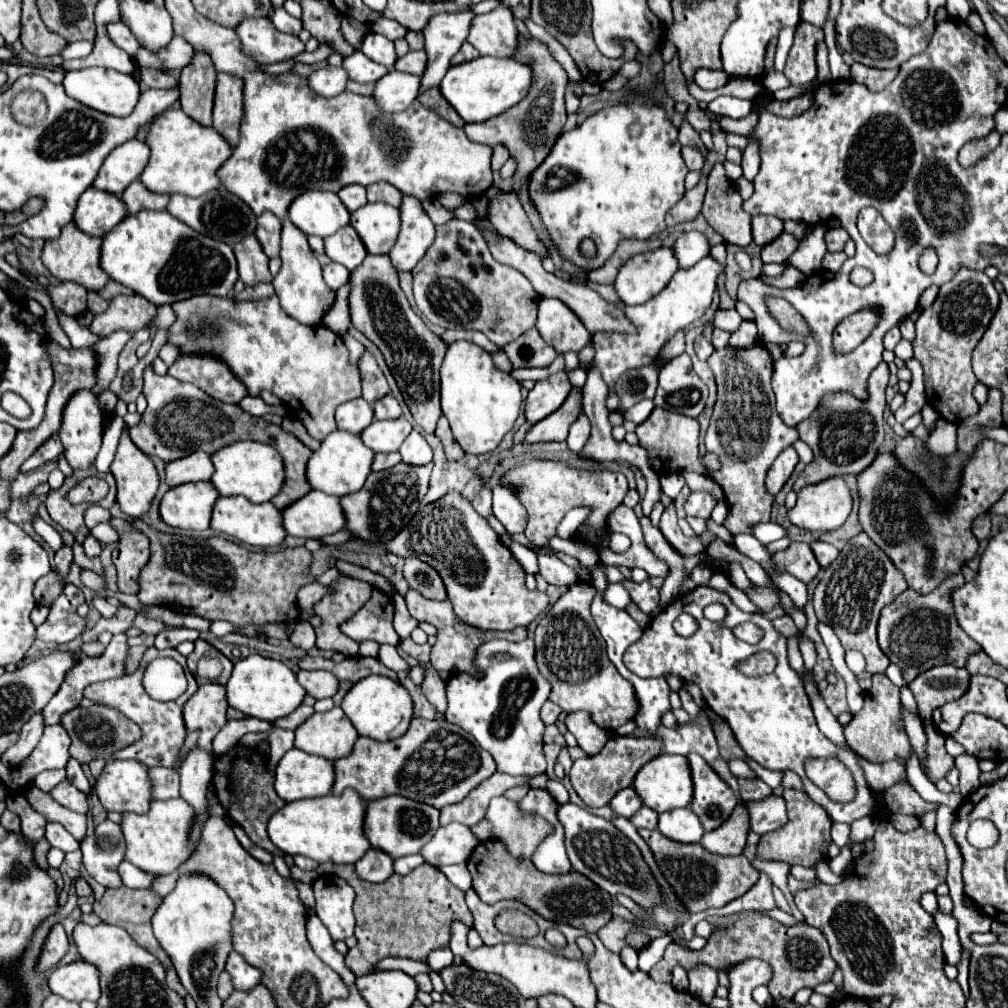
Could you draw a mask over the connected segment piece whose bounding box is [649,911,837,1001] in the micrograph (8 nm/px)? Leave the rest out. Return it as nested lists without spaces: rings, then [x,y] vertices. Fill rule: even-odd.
[[[737,913],[731,917],[709,917],[711,923],[719,927],[717,933],[709,937],[709,943],[701,951],[687,951],[679,943],[669,943],[661,961],[653,965],[649,971],[651,979],[669,983],[671,981],[671,971],[679,963],[685,969],[691,969],[699,963],[707,963],[713,969],[725,969],[731,963],[743,961],[745,957],[759,957],[763,961],[769,961],[773,965],[773,979],[769,983],[769,993],[775,1001],[787,999],[791,1001],[795,993],[803,987],[815,987],[819,983],[831,981],[831,975],[837,969],[837,963],[829,955],[829,945],[825,935],[811,927],[809,923],[801,921],[793,927],[785,927],[765,915],[759,913]]]

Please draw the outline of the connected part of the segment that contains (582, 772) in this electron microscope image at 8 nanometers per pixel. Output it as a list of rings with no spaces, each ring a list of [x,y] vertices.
[[[613,737],[607,741],[607,745],[601,749],[599,755],[577,759],[573,763],[573,769],[569,771],[571,785],[577,791],[577,795],[587,803],[589,807],[603,807],[611,801],[611,797],[629,787],[633,783],[635,773],[653,757],[657,757],[661,751],[661,741],[655,739],[631,739],[631,737]]]

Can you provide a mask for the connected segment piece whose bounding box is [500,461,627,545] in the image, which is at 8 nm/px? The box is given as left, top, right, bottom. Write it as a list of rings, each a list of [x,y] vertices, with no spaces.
[[[525,461],[523,465],[516,465],[502,478],[501,484],[511,484],[517,489],[517,495],[527,513],[527,539],[537,545],[547,545],[549,537],[555,535],[557,523],[563,515],[581,505],[589,505],[593,513],[585,523],[593,529],[603,529],[607,523],[607,515],[623,501],[627,493],[627,479],[623,473],[615,471],[577,471],[569,469],[563,463],[553,461]]]

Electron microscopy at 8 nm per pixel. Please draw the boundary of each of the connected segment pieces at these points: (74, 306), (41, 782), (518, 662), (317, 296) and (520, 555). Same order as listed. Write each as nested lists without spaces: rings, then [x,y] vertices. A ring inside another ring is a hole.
[[[59,283],[53,289],[51,287],[47,289],[53,299],[53,305],[71,317],[77,317],[87,309],[87,291],[81,285]]]
[[[57,769],[57,771],[43,771],[37,775],[37,779],[33,781],[41,791],[51,791],[55,785],[59,785],[65,779],[65,769]]]
[[[493,639],[493,641],[487,641],[481,647],[477,647],[475,669],[477,669],[477,673],[481,673],[481,677],[475,677],[469,673],[455,673],[447,679],[447,703],[449,705],[445,711],[445,719],[449,723],[459,725],[467,733],[471,733],[479,741],[479,745],[493,755],[493,759],[497,761],[497,771],[507,773],[507,775],[535,777],[539,773],[545,773],[545,767],[547,767],[545,757],[543,757],[545,725],[539,717],[539,709],[549,699],[551,687],[549,687],[547,679],[537,671],[533,655],[535,655],[533,639],[523,639],[521,643],[507,641],[507,639]],[[499,651],[511,653],[513,659],[503,659],[503,661],[493,659],[493,655]]]
[[[289,219],[283,221],[283,231],[281,231],[281,261],[283,265],[277,277],[273,277],[273,287],[281,301],[283,311],[287,311],[287,315],[291,315],[303,325],[309,327],[321,325],[323,315],[331,309],[335,301],[335,291],[325,285],[321,277],[321,265],[307,243],[307,235],[299,231]]]
[[[513,541],[513,547],[509,547],[509,549],[515,555],[515,559],[523,565],[525,573],[533,573],[535,575],[539,571],[539,567],[537,567],[537,555],[529,547],[525,547],[523,543]]]

